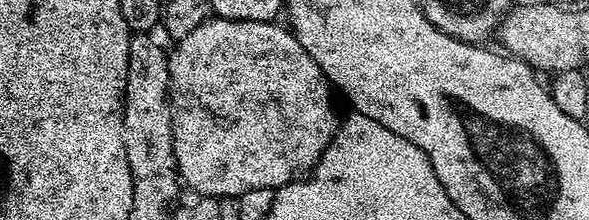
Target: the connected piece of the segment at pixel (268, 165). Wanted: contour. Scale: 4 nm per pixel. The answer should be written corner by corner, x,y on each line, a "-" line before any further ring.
215,17
201,23
197,31
189,31
185,39
175,41
173,47
175,50
170,50
167,59
171,103
171,147
175,155
178,176
186,188
188,185
199,197
238,199
245,191
253,191
257,187
277,190
296,180
300,175
310,174
326,151
327,144
331,142
334,133
330,128
330,121
337,116
337,110
331,106
333,89
327,77
321,71
321,67
313,63
313,59
307,54
305,47
301,47
301,43
290,28
283,26
282,29
275,21
230,21
224,17

